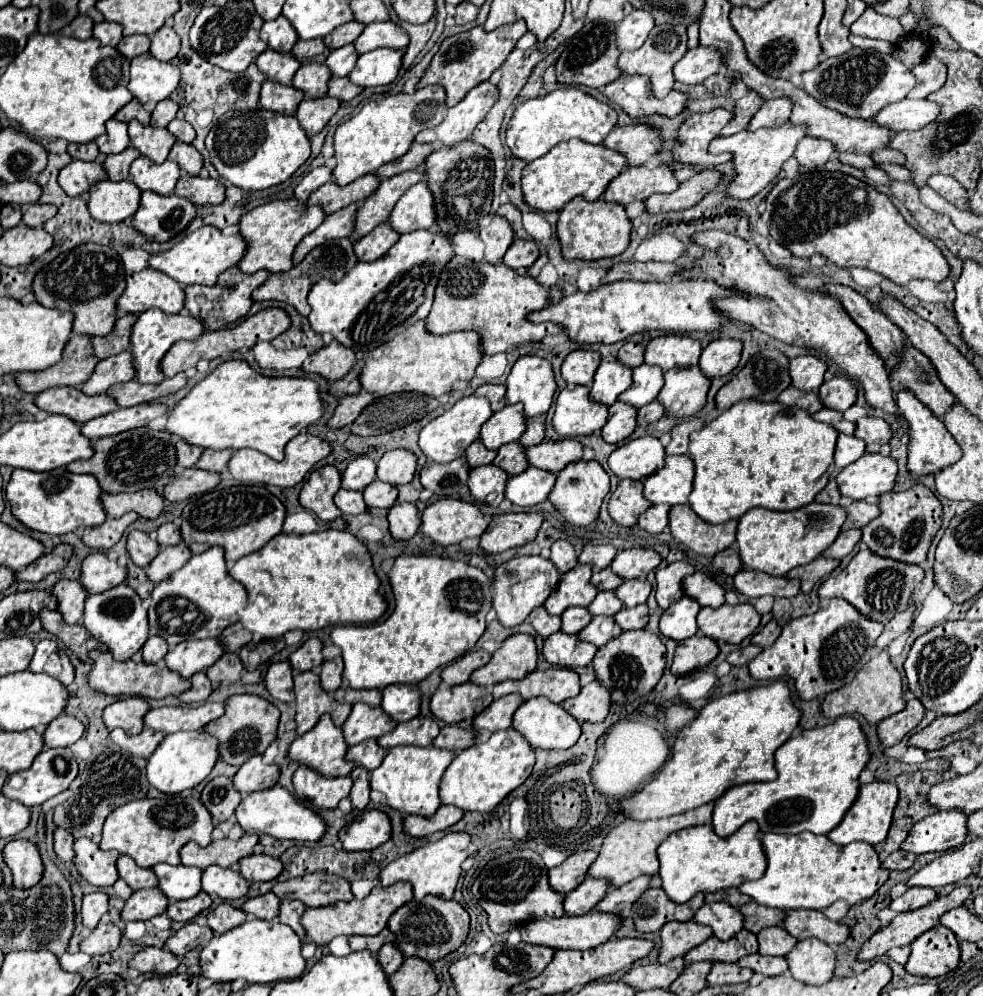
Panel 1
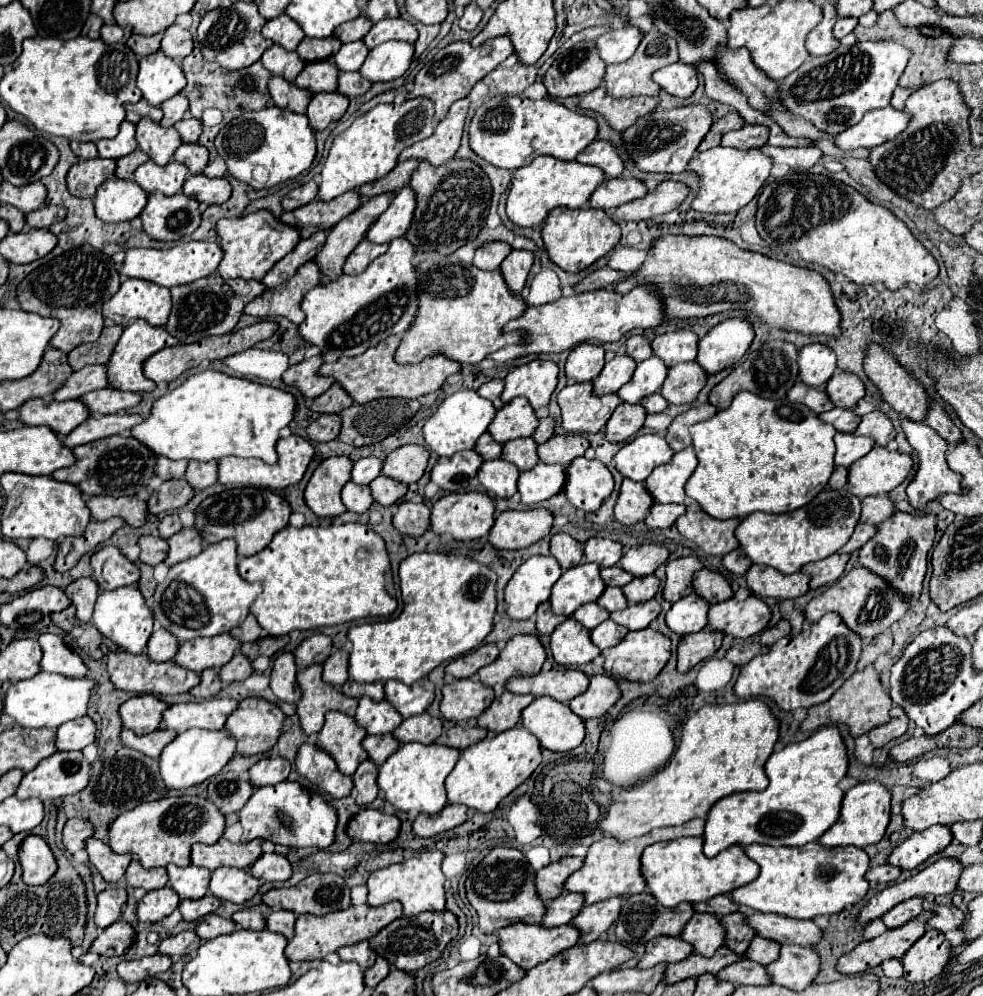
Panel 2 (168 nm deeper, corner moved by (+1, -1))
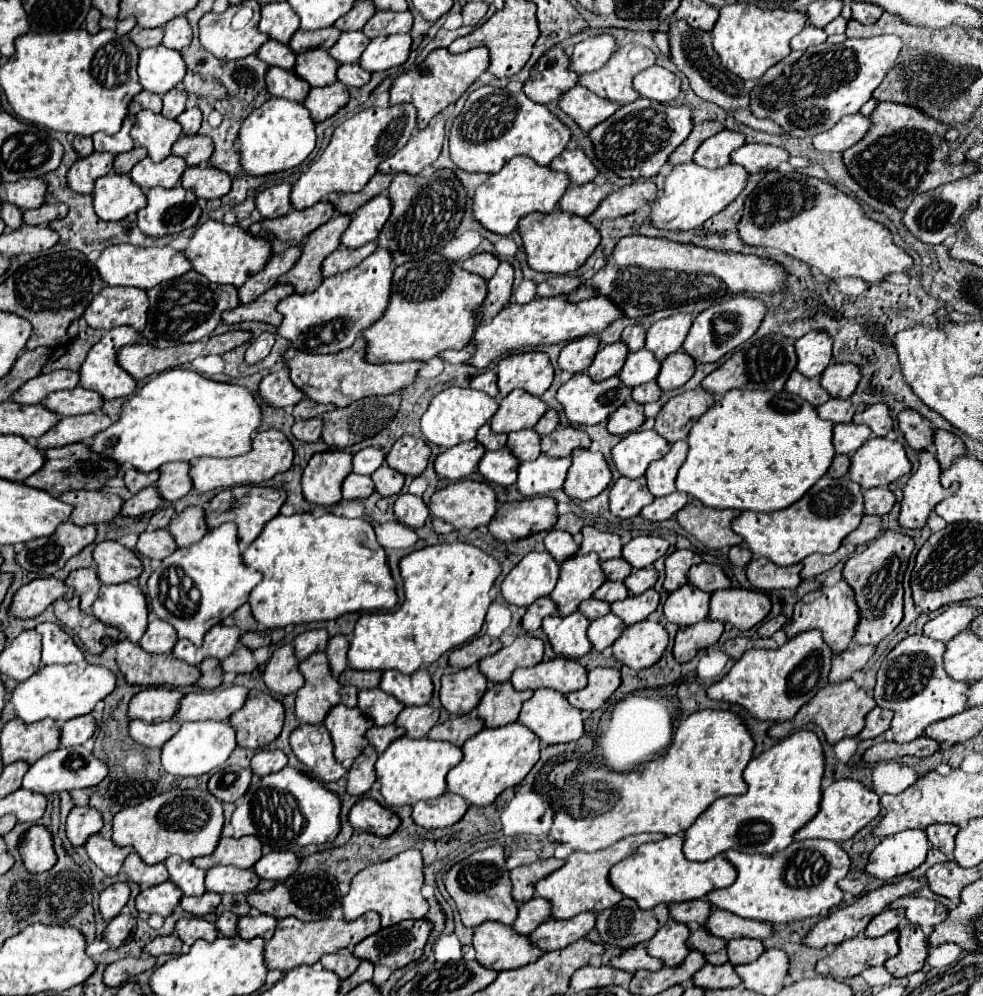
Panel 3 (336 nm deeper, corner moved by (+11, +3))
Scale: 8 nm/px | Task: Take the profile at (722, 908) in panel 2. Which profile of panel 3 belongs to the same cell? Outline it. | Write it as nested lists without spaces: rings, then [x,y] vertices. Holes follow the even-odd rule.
[[[695,899],[695,901],[683,901],[683,903],[669,903],[669,915],[675,921],[681,921],[685,925],[689,923],[705,923],[705,917],[709,917],[711,907],[707,905],[705,899]]]

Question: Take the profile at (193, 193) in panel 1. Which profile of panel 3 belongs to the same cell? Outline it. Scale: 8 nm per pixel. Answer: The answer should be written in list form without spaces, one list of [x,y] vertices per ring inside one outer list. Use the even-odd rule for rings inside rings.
[[[187,167],[181,185],[195,193],[197,199],[219,199],[229,193],[231,177],[215,167]]]

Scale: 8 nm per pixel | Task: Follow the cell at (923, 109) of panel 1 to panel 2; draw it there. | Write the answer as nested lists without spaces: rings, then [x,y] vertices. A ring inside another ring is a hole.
[[[891,105],[883,109],[873,109],[857,125],[839,133],[835,137],[835,145],[841,149],[857,149],[857,147],[871,149],[903,133],[909,121],[911,115],[905,109],[895,109]]]

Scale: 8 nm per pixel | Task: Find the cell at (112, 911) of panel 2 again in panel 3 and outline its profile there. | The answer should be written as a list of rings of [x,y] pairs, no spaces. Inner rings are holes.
[[[123,881],[113,883],[107,889],[103,889],[101,899],[99,899],[99,911],[101,911],[103,919],[109,921],[109,919],[117,917],[121,913],[121,909],[127,905],[129,895],[131,895],[131,889]]]

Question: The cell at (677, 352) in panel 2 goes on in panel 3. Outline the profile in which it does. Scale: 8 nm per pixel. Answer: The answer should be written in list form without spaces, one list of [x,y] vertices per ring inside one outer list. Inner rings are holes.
[[[675,313],[667,319],[657,321],[649,331],[647,331],[647,349],[655,353],[659,361],[663,361],[667,355],[675,353],[681,349],[689,329],[691,329],[693,317],[685,313]]]

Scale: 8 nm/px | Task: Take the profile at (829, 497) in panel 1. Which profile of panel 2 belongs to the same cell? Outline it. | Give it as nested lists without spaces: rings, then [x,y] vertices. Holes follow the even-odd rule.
[[[835,467],[831,479],[829,479],[829,489],[843,489],[847,483],[847,469],[845,467]]]

